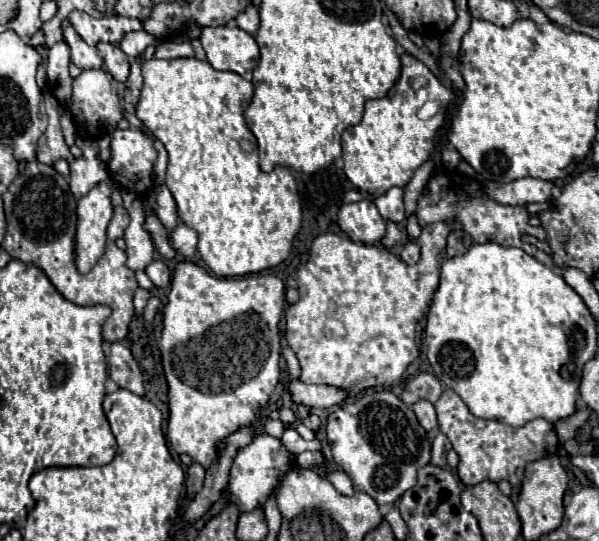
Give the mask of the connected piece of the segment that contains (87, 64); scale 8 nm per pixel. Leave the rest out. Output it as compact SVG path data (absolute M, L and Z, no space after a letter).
M66 27L64 29L64 41L68 43L68 47L70 47L70 51L72 51L72 57L70 57L70 61L76 65L76 67L80 67L80 69L100 69L102 67L102 57L98 55L98 51L96 51L96 47L92 47L92 45L88 45L76 31L74 31L74 27Z

